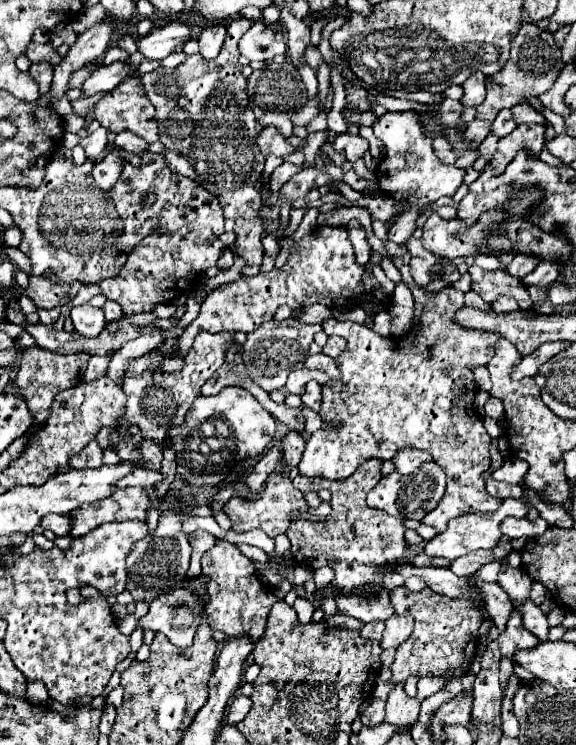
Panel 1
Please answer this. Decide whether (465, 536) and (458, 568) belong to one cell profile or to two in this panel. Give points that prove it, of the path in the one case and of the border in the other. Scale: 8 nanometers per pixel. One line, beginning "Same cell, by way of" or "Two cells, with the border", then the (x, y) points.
Two cells, with the border (451, 561), (457, 560), (458, 558), (464, 557), (465, 555), (471, 554), (472, 552), (481, 549), (493, 549)

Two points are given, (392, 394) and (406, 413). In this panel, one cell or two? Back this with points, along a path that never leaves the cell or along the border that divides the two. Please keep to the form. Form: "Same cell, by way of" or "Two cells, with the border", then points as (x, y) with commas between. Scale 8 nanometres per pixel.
Same cell, by way of (403, 404)

